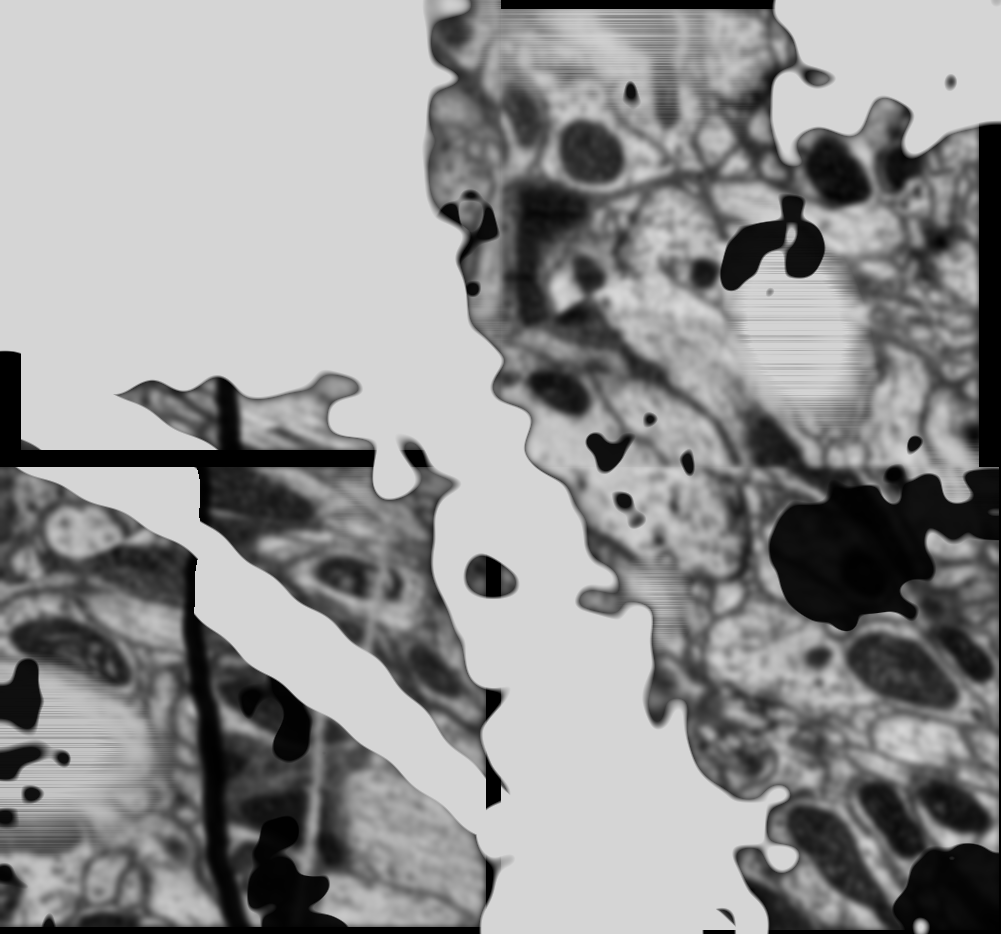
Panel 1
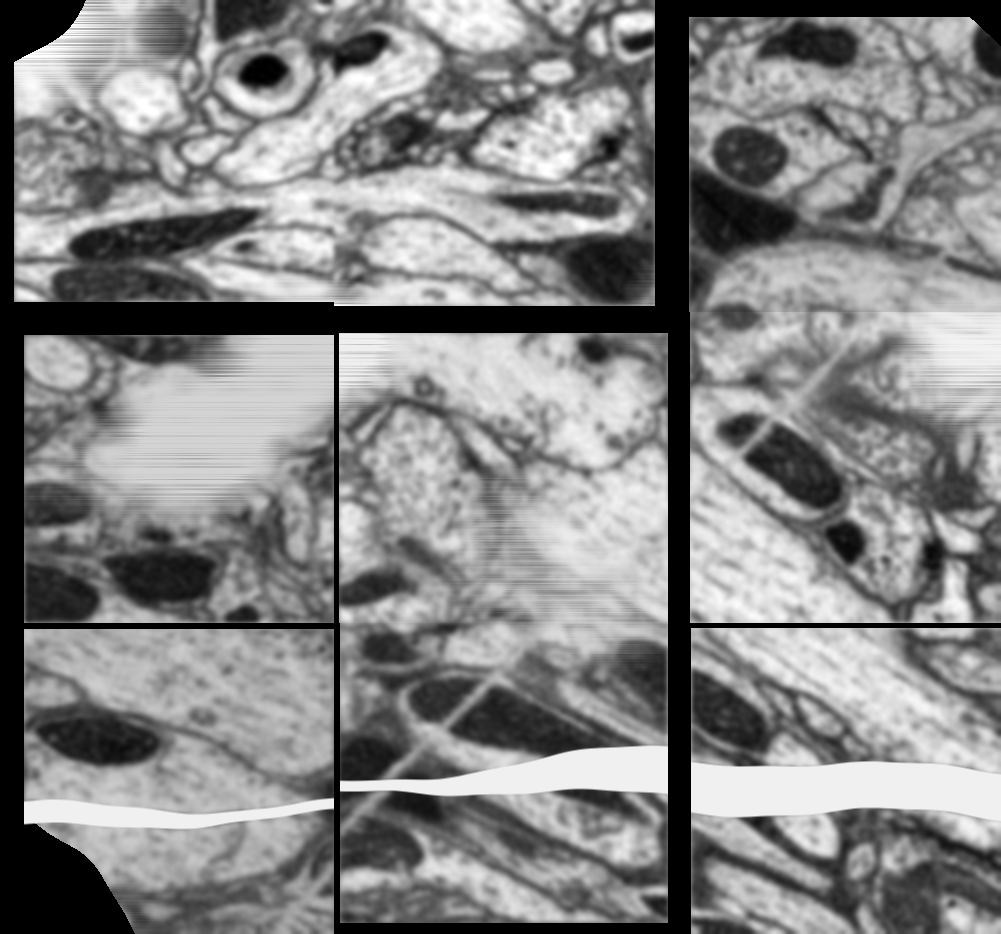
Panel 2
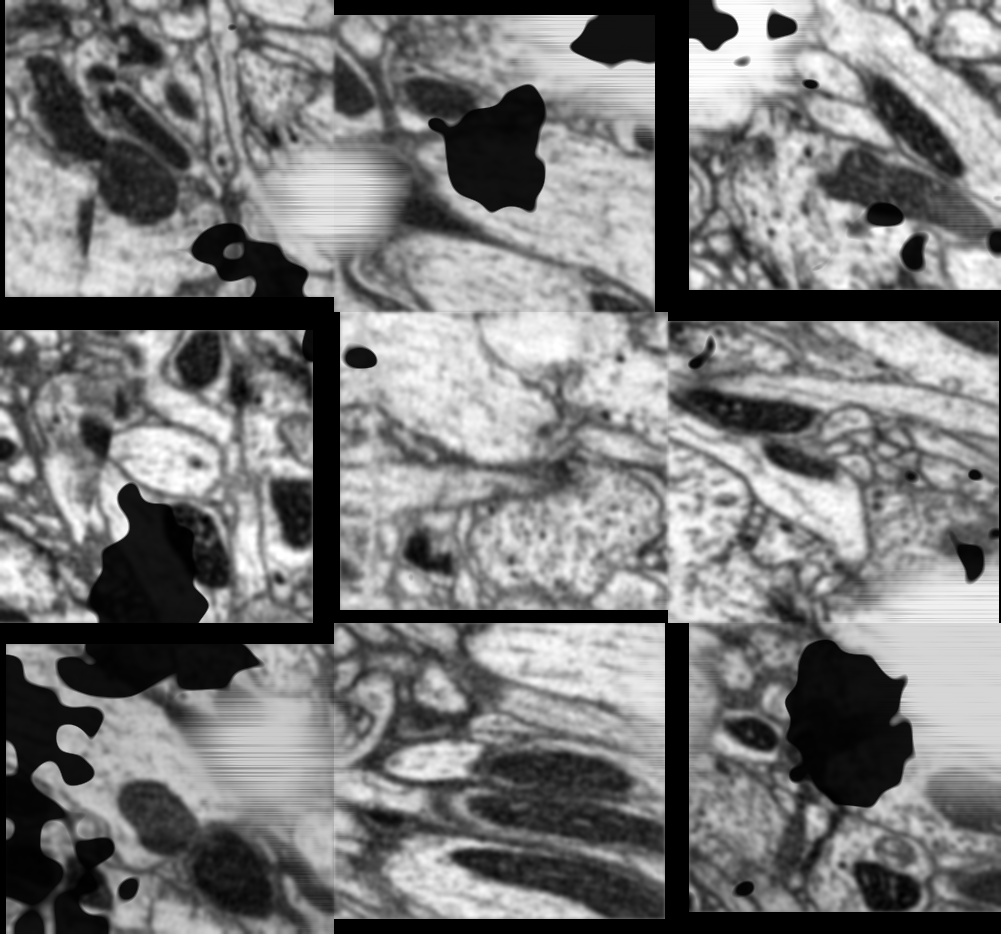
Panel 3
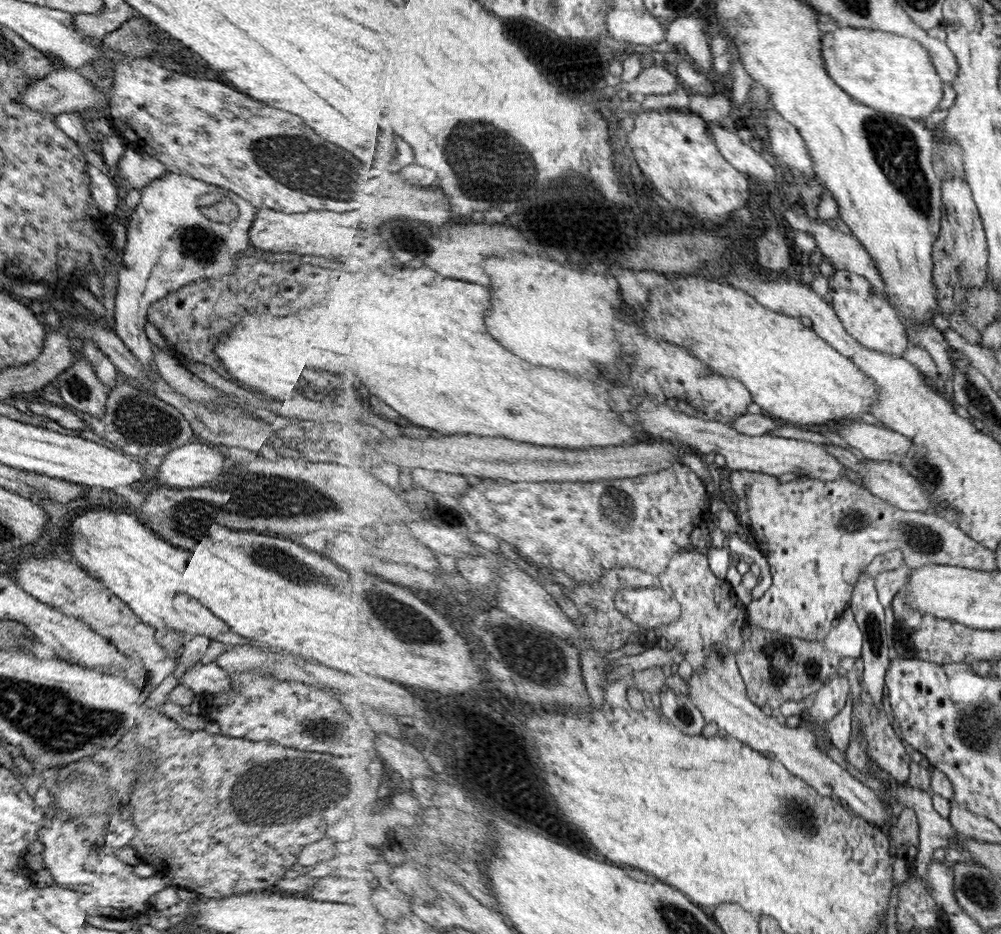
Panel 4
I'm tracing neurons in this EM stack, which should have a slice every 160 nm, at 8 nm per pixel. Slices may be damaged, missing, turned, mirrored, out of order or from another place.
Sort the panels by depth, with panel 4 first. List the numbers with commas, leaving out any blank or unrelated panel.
4, 3, 2, 1

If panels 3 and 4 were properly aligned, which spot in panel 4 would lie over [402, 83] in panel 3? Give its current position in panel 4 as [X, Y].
[469, 621]

